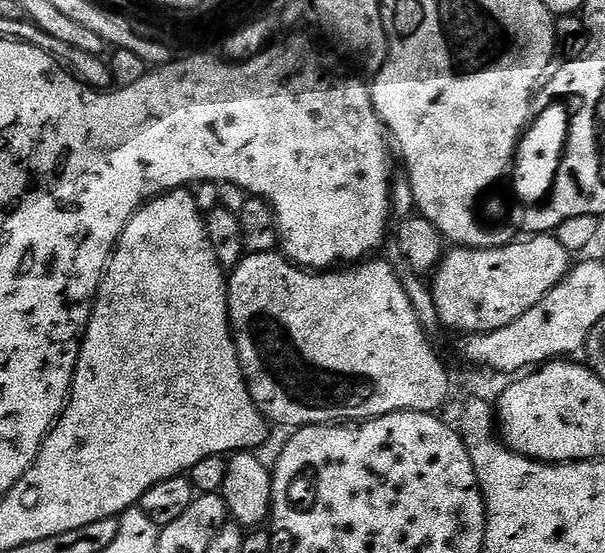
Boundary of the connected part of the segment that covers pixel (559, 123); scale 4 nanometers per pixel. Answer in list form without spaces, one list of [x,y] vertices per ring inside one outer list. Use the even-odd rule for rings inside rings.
[[[553,102],[549,107],[540,109],[524,131],[511,168],[512,193],[517,200],[521,200],[520,203],[534,206],[542,203],[550,195],[556,174],[559,173],[564,150],[567,148],[570,117],[569,108],[567,110],[559,105],[559,102]]]

